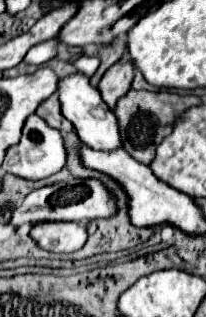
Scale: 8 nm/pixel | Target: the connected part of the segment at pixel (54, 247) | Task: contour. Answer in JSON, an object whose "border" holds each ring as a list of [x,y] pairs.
{"border":[[[55,223],[55,225],[35,225],[29,233],[33,241],[55,253],[73,253],[79,251],[87,241],[87,229],[79,223]]]}

